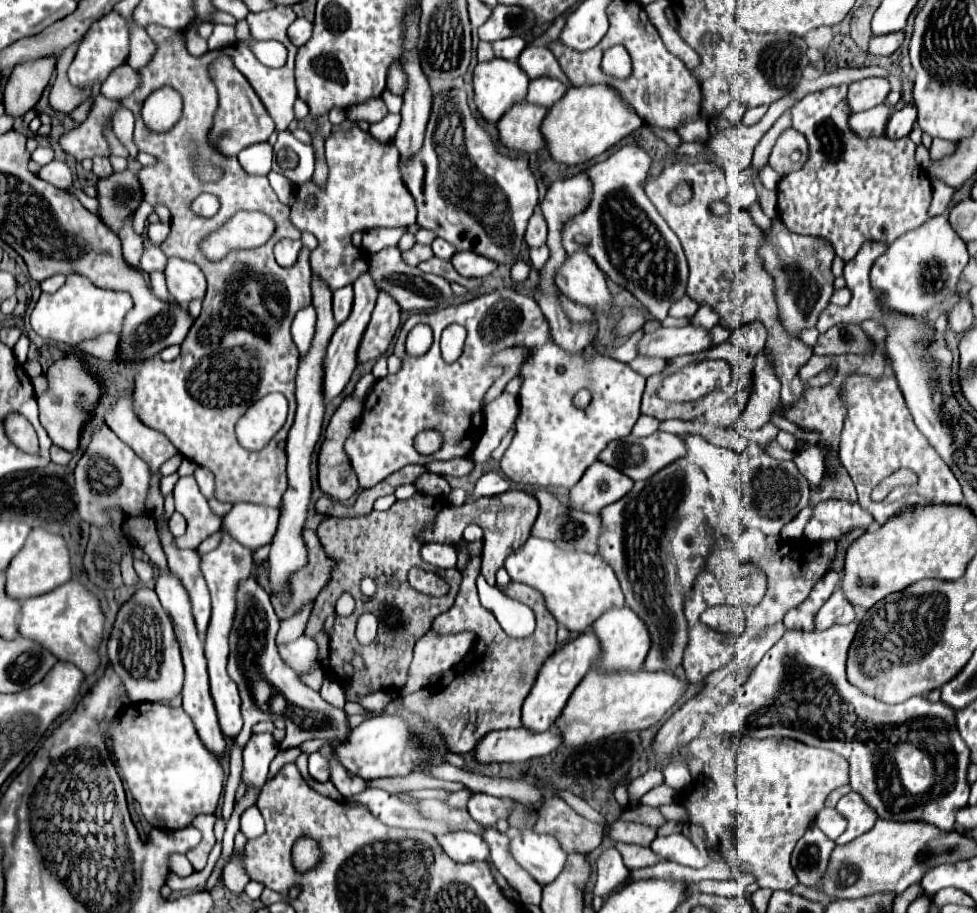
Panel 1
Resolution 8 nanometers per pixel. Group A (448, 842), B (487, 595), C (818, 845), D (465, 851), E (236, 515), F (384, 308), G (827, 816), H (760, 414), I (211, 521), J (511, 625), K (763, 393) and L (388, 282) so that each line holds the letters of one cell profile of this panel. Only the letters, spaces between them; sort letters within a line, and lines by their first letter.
A D
B J
C
E
F
G
H K
I
L

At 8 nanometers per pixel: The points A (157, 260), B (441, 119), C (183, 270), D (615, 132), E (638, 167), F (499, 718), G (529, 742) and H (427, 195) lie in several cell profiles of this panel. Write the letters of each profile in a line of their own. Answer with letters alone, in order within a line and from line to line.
A
B H
C
D
E
F
G

